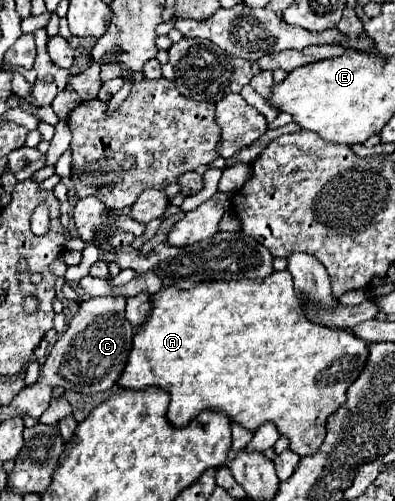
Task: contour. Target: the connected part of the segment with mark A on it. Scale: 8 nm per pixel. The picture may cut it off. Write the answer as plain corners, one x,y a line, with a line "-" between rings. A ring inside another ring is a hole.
274,271
270,277
254,281
198,283
188,291
164,287
152,295
152,313
134,333
132,343
118,385
136,391
160,387
170,393
166,411
170,425
180,429
202,411
222,411
230,421
252,433
270,421
300,457
316,453
322,445
326,419
346,401
346,389
356,381
368,359
368,345
352,331
326,329
306,319
288,271

